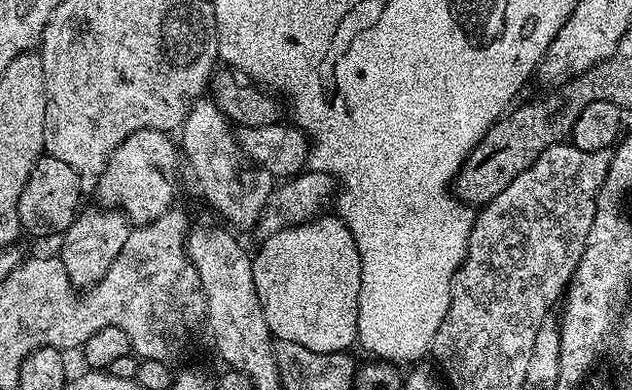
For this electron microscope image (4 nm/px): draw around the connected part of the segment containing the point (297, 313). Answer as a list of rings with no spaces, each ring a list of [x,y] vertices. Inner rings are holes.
[[[317,217],[307,223],[287,227],[261,242],[264,244],[252,255],[254,289],[266,317],[266,325],[277,340],[306,345],[306,349],[314,349],[314,353],[347,352],[348,346],[357,342],[362,265],[358,245],[346,224],[339,217],[324,218]]]

